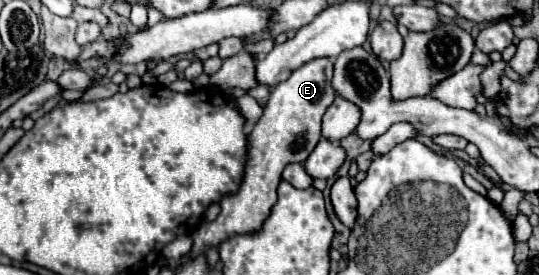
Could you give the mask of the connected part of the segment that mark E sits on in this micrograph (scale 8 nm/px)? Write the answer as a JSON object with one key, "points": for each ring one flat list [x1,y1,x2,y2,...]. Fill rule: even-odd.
{"points":[[322,57,304,63,284,83,274,87,264,105,264,115,258,119,252,133,248,135,242,181,236,193,226,193,220,199,222,207,220,215,212,223,202,223,194,231,194,247,190,251,192,257,204,253,212,245,220,245,232,235,252,233,262,227,272,205,276,203,276,187,282,179,284,167,288,163,304,163,322,137,320,135,322,115,336,97,330,81,332,81,332,61,328,57]]}

